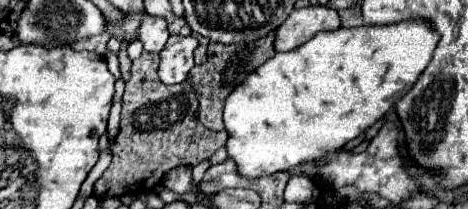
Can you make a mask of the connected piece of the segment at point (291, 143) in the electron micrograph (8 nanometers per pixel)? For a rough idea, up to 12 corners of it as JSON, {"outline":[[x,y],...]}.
{"outline":[[428,23],[322,31],[226,97],[260,179],[342,149],[428,67]]}

